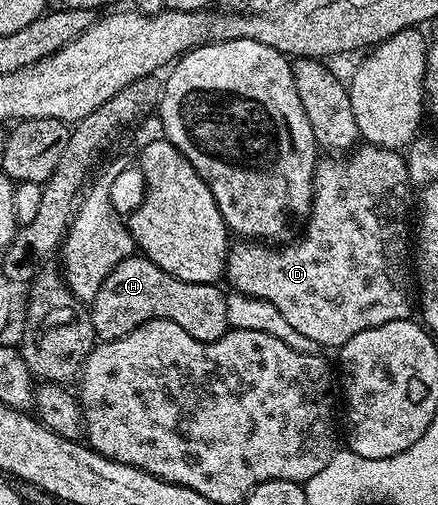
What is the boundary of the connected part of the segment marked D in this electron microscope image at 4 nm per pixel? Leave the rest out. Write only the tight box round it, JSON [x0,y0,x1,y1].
[224,143,415,350]

